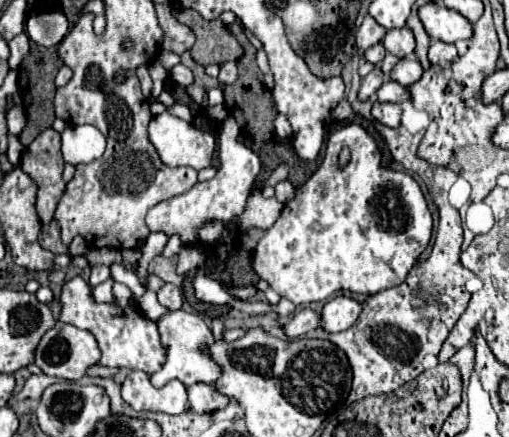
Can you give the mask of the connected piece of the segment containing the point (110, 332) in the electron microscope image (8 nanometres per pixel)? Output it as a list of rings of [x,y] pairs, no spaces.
[[[72,277],[62,283],[62,293],[58,297],[58,303],[62,305],[62,311],[58,313],[58,321],[72,323],[80,329],[88,329],[102,351],[100,365],[106,367],[128,367],[128,369],[140,369],[148,375],[158,371],[166,361],[166,349],[160,341],[160,333],[154,321],[144,317],[144,313],[130,305],[132,291],[120,283],[114,283],[114,301],[112,303],[98,303],[92,295],[90,283],[86,283],[82,277]]]

